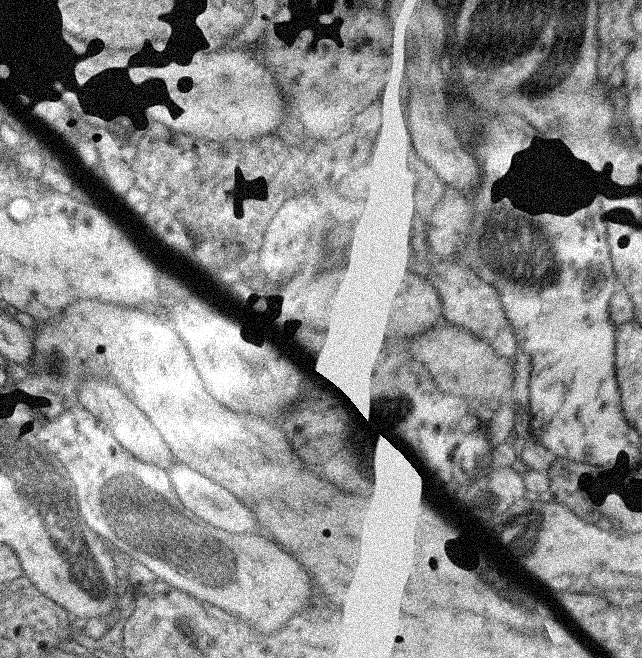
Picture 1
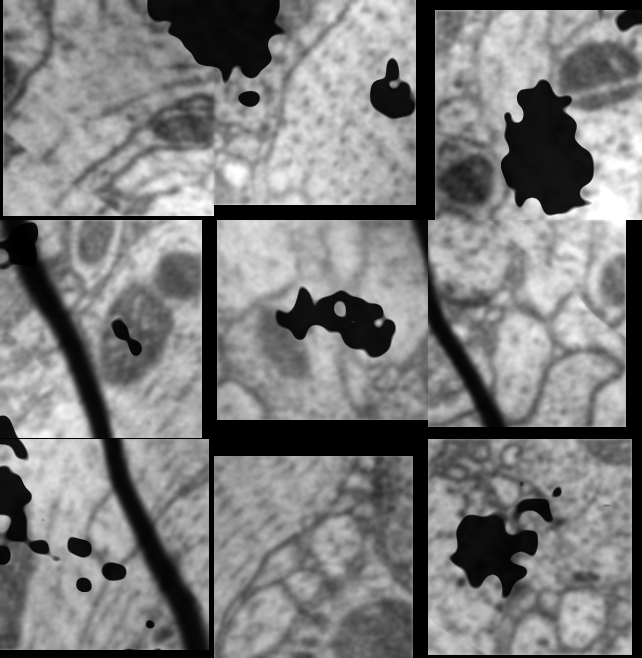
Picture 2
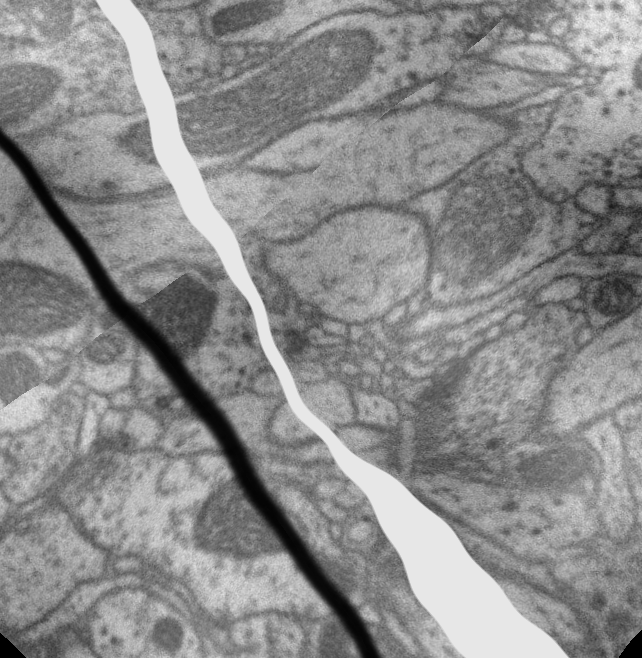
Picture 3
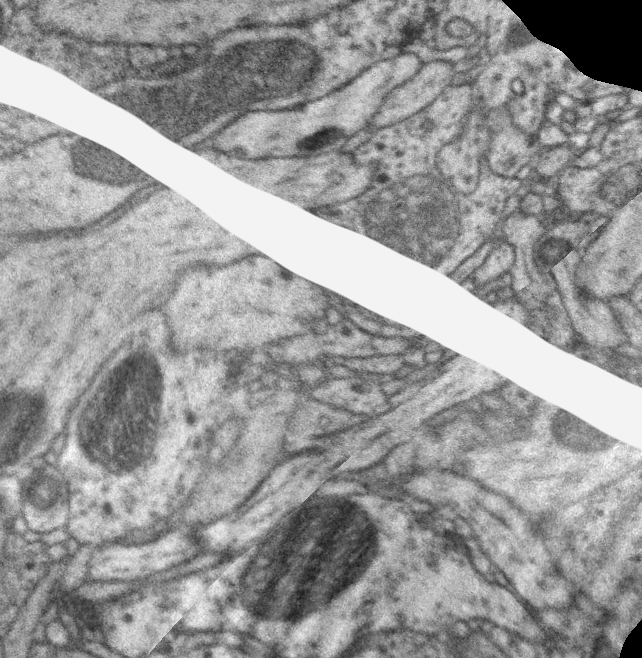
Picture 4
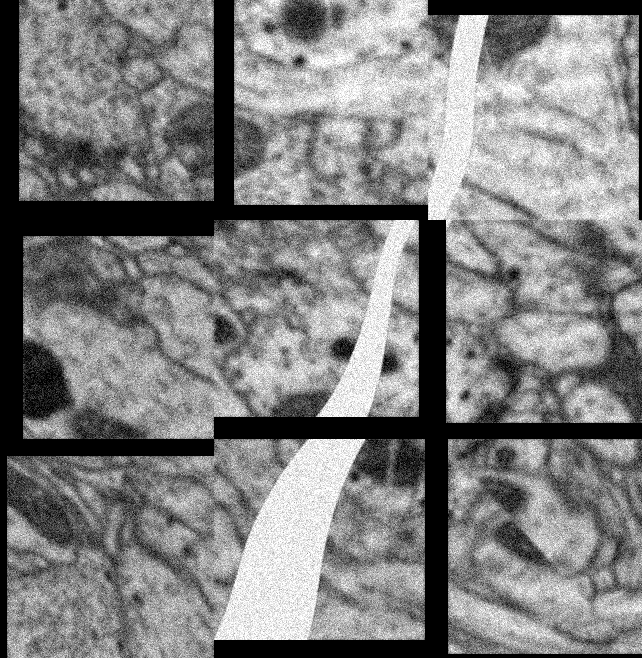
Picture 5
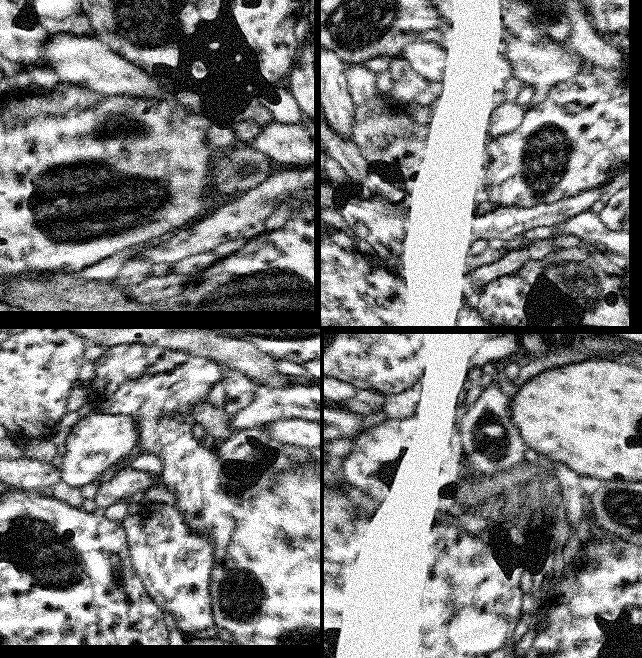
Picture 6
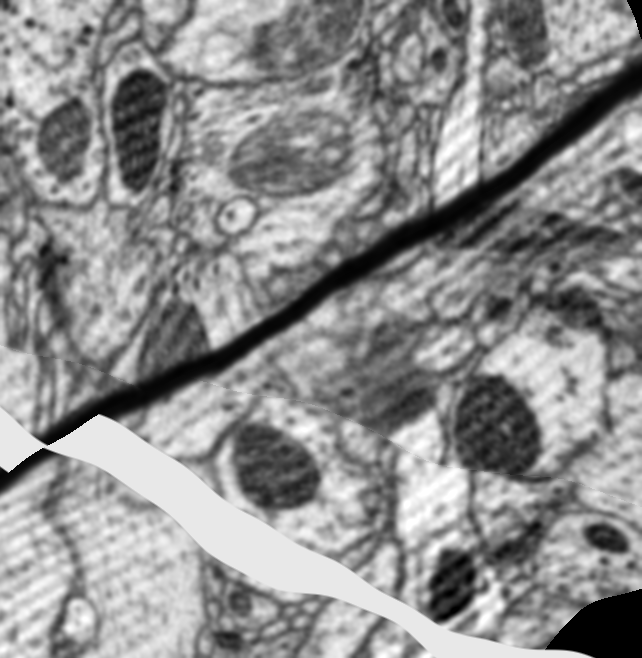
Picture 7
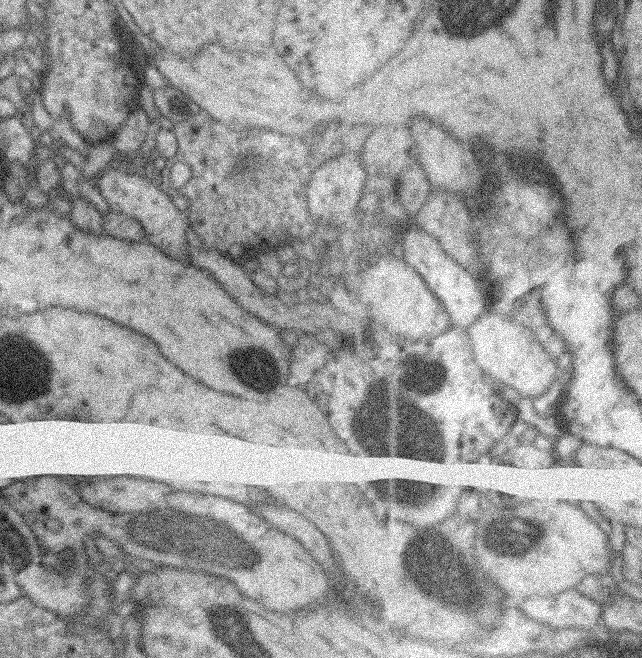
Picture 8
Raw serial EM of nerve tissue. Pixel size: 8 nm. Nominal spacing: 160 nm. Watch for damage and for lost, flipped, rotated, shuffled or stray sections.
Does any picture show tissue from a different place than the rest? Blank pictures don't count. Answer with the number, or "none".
6

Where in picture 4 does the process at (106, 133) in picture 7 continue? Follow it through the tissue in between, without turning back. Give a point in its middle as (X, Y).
(320, 126)

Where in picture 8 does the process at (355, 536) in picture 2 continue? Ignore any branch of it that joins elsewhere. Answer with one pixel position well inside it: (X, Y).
(161, 225)

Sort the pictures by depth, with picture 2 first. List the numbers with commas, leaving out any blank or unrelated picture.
2, 5, 8, 1, 3, 4, 7

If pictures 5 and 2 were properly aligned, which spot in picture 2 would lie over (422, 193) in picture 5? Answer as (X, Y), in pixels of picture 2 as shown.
(627, 605)

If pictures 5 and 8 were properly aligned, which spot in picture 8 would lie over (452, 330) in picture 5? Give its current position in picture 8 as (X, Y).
(452, 343)

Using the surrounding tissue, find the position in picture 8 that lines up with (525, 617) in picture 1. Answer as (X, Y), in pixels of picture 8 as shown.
(493, 637)

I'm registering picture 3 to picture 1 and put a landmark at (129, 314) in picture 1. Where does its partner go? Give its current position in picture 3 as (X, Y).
(495, 154)

